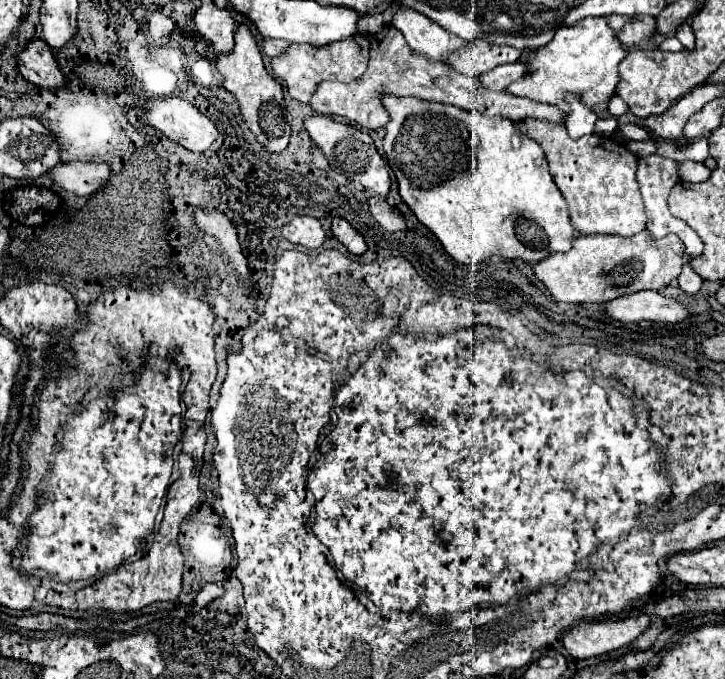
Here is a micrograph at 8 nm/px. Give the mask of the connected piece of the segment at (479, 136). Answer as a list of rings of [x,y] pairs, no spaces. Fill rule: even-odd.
[[[386,96],[382,102],[390,112],[384,152],[388,166],[398,180],[398,194],[410,206],[418,222],[436,236],[454,262],[476,266],[490,256],[540,262],[552,252],[566,252],[566,248],[572,246],[576,230],[570,224],[566,200],[548,172],[542,148],[524,136],[518,130],[518,124],[504,116],[484,116],[480,112],[420,98]],[[456,128],[466,132],[466,140],[460,136],[462,130]]]

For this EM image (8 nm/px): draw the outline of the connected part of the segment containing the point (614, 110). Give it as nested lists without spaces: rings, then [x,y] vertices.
[[[614,96],[612,100],[610,100],[610,106],[608,106],[608,112],[614,117],[620,117],[621,115],[627,113],[629,111],[628,104],[622,100],[622,98],[618,98],[618,96]]]

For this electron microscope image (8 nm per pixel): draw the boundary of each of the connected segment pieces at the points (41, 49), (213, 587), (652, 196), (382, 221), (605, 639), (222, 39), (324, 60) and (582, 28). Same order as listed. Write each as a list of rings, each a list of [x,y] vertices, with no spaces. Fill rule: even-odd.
[[[32,38],[28,42],[28,46],[18,54],[18,74],[40,86],[40,88],[60,88],[64,86],[64,76],[50,52],[50,48],[46,46],[44,40]]]
[[[206,584],[206,586],[204,586],[204,588],[198,592],[198,596],[196,596],[196,602],[194,602],[196,610],[204,608],[208,602],[212,602],[212,600],[220,598],[222,594],[224,594],[222,586],[218,586],[218,584]]]
[[[648,156],[648,158],[640,158],[638,160],[638,184],[640,184],[640,192],[642,192],[642,200],[644,200],[644,206],[646,206],[646,214],[648,214],[648,232],[656,238],[662,238],[666,234],[676,234],[684,246],[686,246],[686,254],[690,258],[696,258],[702,254],[702,240],[700,236],[688,228],[686,222],[674,218],[668,210],[668,204],[666,204],[666,198],[672,190],[674,184],[680,182],[680,176],[678,176],[678,168],[676,168],[676,162],[674,160],[666,160],[666,158],[660,158],[660,156]]]
[[[368,196],[368,208],[372,218],[388,232],[396,232],[396,230],[406,230],[406,222],[400,214],[396,214],[392,210],[392,206],[388,206],[386,200],[378,198],[378,196]]]
[[[646,614],[624,620],[580,622],[562,636],[562,644],[572,658],[586,660],[630,644],[648,628],[648,624],[650,616]]]
[[[204,2],[194,14],[196,32],[208,40],[216,54],[230,54],[234,48],[234,18],[228,8],[220,10],[214,2]]]
[[[350,36],[350,40],[338,40],[338,44],[326,44],[324,48],[312,48],[310,44],[290,44],[286,52],[272,58],[270,66],[274,78],[286,86],[290,98],[306,104],[314,94],[316,84],[322,80],[354,82],[358,76],[362,76],[368,66],[368,42],[362,36]]]
[[[586,18],[570,28],[558,28],[550,44],[532,52],[530,58],[530,76],[524,76],[520,82],[514,82],[506,88],[512,96],[530,98],[534,102],[546,102],[570,112],[566,104],[566,94],[576,94],[586,106],[598,102],[608,102],[620,82],[618,64],[624,60],[626,50],[616,38],[616,30],[606,24],[606,18]]]

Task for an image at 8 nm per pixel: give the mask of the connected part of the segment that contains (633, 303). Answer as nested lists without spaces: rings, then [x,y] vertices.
[[[650,290],[620,296],[602,306],[606,316],[618,322],[642,322],[642,320],[680,322],[688,316],[682,304],[678,304],[668,296],[662,296],[660,292],[650,292]]]

